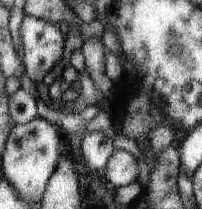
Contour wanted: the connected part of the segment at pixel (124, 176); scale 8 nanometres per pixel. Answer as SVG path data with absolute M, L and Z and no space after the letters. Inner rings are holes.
M115 150L107 161L103 180L110 188L137 185L139 176L137 158L126 150Z

